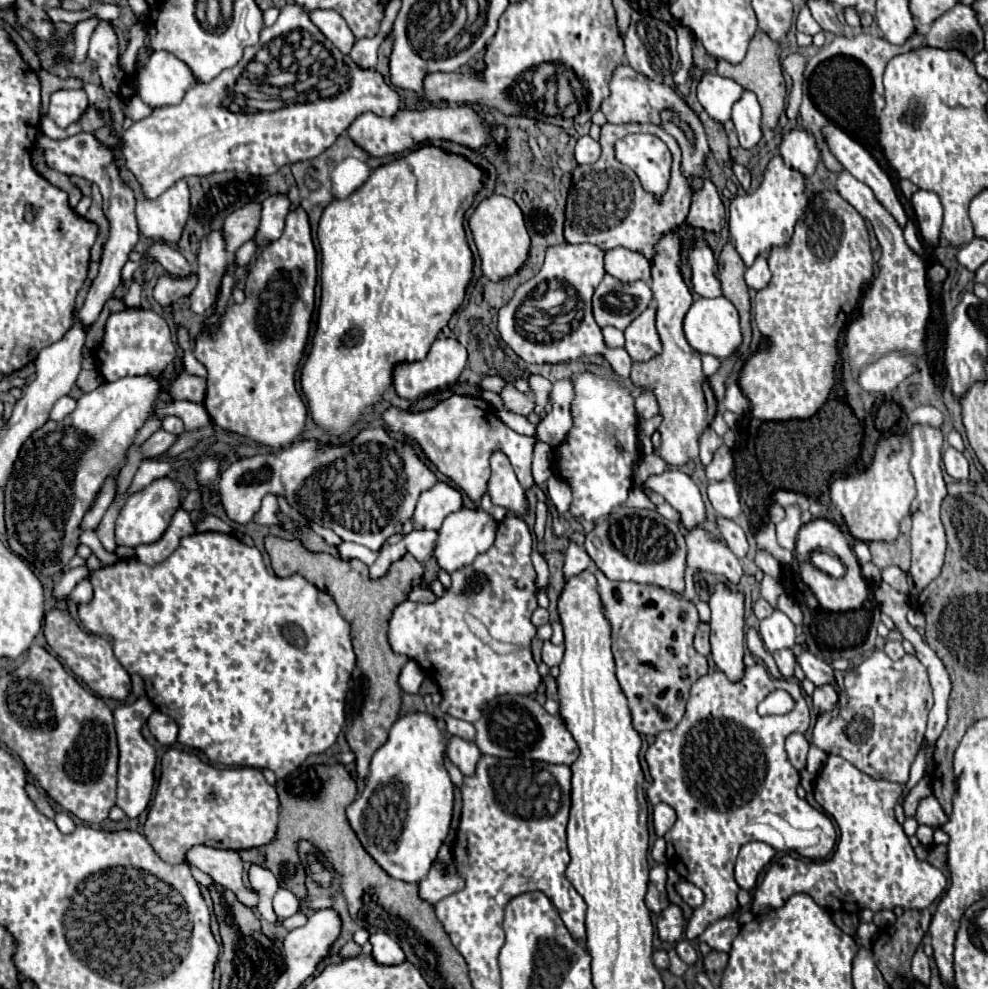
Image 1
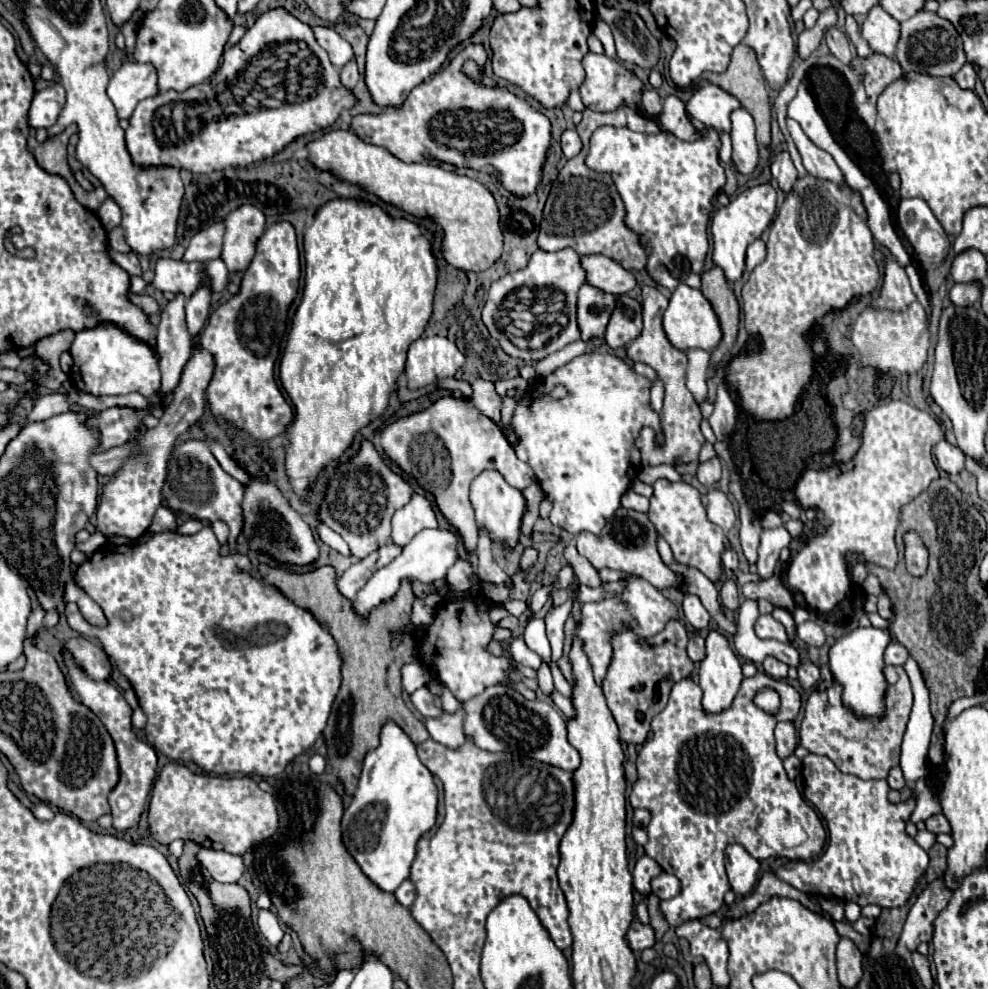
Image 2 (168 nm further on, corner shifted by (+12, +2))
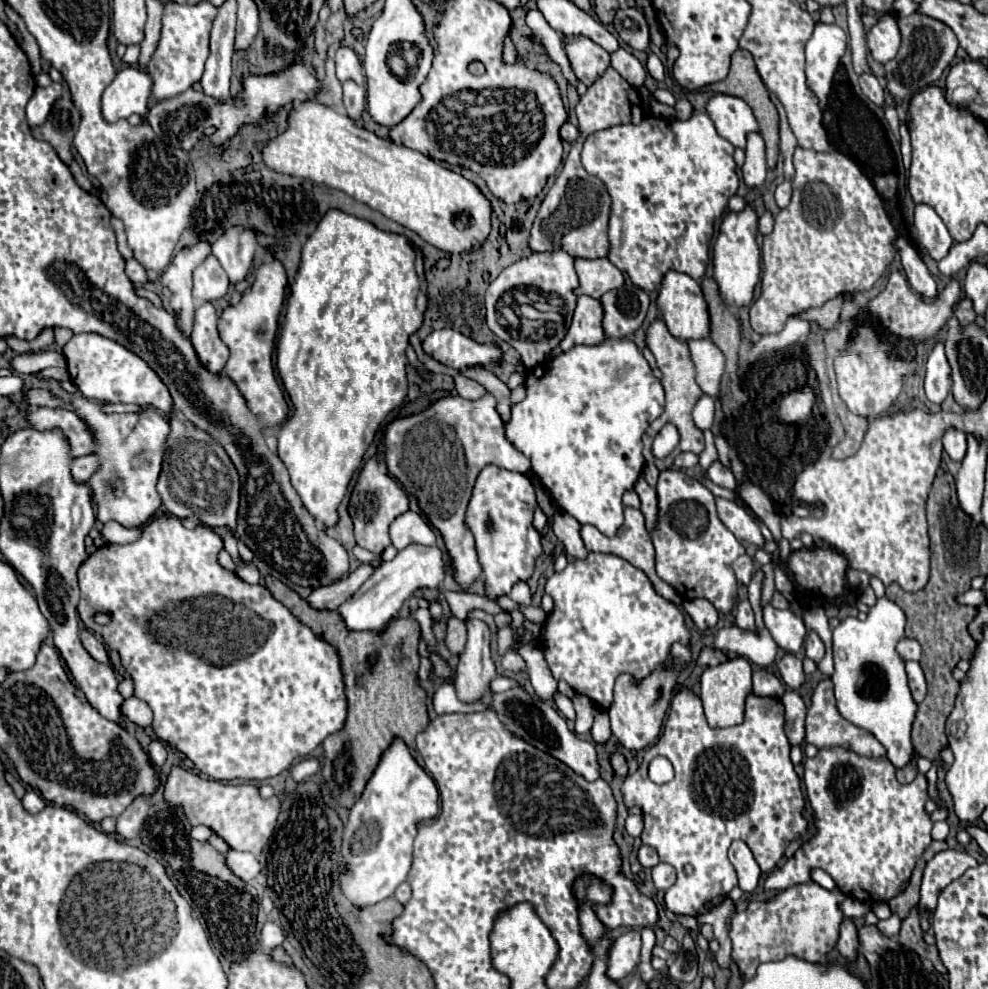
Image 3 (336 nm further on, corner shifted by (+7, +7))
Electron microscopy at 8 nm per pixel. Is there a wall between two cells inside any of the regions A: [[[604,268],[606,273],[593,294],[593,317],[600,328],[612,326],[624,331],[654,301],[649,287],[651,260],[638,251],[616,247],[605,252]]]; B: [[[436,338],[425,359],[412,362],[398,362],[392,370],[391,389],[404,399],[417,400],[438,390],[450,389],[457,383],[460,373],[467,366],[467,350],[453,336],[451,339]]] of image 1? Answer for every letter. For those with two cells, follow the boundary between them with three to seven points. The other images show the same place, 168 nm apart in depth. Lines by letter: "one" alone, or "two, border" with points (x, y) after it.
A: two, border (606, 273), (608, 272), (623, 282), (641, 279), (648, 284)
B: one

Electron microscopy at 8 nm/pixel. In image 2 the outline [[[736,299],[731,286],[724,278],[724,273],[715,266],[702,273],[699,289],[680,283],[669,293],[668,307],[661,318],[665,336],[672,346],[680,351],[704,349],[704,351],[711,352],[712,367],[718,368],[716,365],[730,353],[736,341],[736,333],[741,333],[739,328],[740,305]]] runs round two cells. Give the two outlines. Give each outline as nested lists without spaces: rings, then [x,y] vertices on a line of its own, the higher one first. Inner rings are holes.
[[[715,266],[702,273],[699,291],[708,299],[709,305],[712,305],[713,312],[716,313],[717,320],[720,322],[721,340],[711,352],[712,367],[718,368],[716,365],[730,353],[736,341],[736,333],[741,333],[740,305],[731,286],[725,280],[724,273]]]
[[[680,283],[669,293],[668,307],[662,315],[661,324],[668,341],[680,351],[704,349],[712,352],[721,340],[720,322],[713,312],[712,305],[709,305],[708,299],[699,289],[688,287],[685,283]]]

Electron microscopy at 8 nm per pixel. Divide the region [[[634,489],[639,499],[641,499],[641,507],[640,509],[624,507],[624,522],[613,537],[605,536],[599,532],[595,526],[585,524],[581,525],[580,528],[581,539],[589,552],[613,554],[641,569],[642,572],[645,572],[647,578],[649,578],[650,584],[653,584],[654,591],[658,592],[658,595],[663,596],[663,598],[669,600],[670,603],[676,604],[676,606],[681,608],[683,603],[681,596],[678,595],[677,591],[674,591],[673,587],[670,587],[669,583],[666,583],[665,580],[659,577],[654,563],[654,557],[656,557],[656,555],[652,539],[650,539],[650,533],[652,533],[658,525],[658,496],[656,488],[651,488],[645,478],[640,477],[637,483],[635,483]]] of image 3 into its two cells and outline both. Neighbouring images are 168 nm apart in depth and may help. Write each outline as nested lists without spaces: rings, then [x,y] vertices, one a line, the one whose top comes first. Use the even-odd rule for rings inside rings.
[[[640,477],[635,483],[635,492],[641,499],[641,512],[645,516],[647,531],[652,533],[658,525],[658,496],[656,488],[651,488],[645,478]]]
[[[624,507],[624,522],[613,537],[603,535],[595,526],[591,526],[590,524],[581,525],[580,536],[585,548],[589,552],[613,554],[614,556],[623,558],[623,560],[627,560],[629,564],[633,564],[633,566],[645,572],[650,584],[653,584],[654,591],[658,592],[658,595],[663,596],[663,598],[669,600],[670,603],[676,604],[676,606],[680,608],[682,607],[683,600],[681,596],[678,595],[677,591],[674,591],[673,587],[670,587],[669,583],[662,580],[656,572],[654,563],[654,557],[656,557],[656,555],[653,542],[645,526],[645,516],[643,512],[641,512],[641,509]]]

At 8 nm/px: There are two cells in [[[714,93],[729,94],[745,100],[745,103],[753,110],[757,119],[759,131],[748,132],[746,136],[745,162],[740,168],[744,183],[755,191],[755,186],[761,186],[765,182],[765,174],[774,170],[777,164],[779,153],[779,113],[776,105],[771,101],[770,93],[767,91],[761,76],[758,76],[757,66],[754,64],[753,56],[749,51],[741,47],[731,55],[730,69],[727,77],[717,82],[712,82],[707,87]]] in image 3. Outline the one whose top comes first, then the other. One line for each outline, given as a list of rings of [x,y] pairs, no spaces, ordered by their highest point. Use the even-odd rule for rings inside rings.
[[[741,47],[731,55],[730,69],[727,77],[717,82],[712,82],[707,87],[708,90],[714,93],[729,94],[731,96],[737,96],[745,100],[745,103],[753,110],[753,115],[757,119],[759,125],[759,132],[766,148],[766,161],[770,171],[774,170],[777,164],[779,153],[779,113],[776,105],[771,101],[770,93],[767,91],[761,76],[758,76],[757,66],[754,64],[753,56],[749,51],[741,49]]]
[[[759,131],[748,132],[746,136],[745,162],[740,168],[744,183],[755,191],[755,186],[765,182],[765,174],[770,170],[766,161],[766,148]]]

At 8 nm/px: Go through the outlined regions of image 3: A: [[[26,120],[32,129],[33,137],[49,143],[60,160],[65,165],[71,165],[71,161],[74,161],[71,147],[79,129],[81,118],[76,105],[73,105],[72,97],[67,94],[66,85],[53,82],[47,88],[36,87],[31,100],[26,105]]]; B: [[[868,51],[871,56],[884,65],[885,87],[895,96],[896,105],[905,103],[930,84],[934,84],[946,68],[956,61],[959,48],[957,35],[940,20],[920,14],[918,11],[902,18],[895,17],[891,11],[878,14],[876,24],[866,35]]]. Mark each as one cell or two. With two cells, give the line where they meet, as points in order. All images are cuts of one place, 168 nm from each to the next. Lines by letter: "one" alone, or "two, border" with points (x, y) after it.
A: two, border (66, 94), (60, 96), (53, 103), (45, 121), (32, 129)
B: two, border (898, 18), (897, 27), (901, 36), (900, 45), (897, 53), (883, 64)

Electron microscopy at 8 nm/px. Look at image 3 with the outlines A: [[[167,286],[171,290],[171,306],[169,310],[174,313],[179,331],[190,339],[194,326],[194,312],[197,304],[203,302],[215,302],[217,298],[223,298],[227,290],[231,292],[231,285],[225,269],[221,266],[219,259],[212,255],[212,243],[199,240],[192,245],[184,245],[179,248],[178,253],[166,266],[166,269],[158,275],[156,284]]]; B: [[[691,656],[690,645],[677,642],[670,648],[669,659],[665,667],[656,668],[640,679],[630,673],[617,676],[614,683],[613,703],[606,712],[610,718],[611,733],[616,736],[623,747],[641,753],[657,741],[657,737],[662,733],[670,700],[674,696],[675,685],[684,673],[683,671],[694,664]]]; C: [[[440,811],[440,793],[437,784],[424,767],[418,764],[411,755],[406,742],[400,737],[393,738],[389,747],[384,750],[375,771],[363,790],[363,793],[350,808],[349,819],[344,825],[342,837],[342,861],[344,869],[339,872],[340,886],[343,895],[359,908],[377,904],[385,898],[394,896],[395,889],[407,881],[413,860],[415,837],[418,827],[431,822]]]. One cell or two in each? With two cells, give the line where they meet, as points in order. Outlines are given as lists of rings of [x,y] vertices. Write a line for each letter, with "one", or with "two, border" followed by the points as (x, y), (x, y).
A: two, border (211, 255), (199, 263), (191, 272), (191, 294), (197, 303)
B: one
C: one

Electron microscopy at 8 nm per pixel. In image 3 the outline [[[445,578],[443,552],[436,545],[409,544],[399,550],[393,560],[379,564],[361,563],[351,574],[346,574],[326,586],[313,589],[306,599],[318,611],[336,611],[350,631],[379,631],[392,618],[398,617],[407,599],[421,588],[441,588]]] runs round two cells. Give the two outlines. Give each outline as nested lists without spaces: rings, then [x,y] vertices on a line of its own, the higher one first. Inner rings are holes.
[[[409,544],[399,550],[393,560],[377,564],[375,572],[354,592],[349,600],[337,608],[343,623],[350,631],[379,631],[386,627],[392,618],[398,617],[407,599],[421,588],[441,588],[445,578],[445,560],[443,552],[436,545],[422,546]]]
[[[361,563],[351,574],[346,574],[341,579],[337,579],[326,586],[313,589],[311,595],[306,599],[310,607],[318,611],[337,611],[343,602],[349,600],[358,588],[375,572],[377,564]]]

